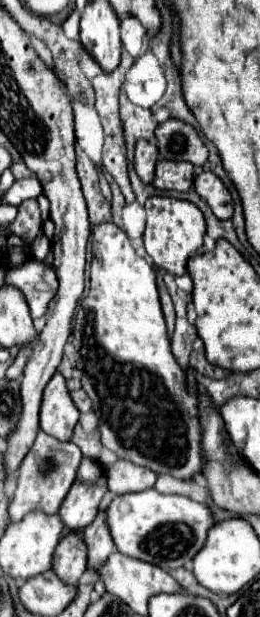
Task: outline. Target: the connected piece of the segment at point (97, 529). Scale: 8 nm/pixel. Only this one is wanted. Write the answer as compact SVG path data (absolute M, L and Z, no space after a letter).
M104 507L98 513L96 521L82 531L82 539L84 539L86 549L88 549L88 571L92 575L98 575L98 569L106 563L108 555L114 551L110 531L104 523Z

